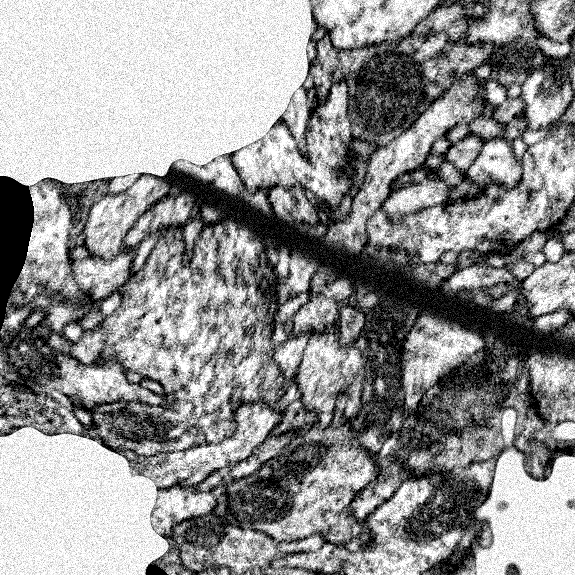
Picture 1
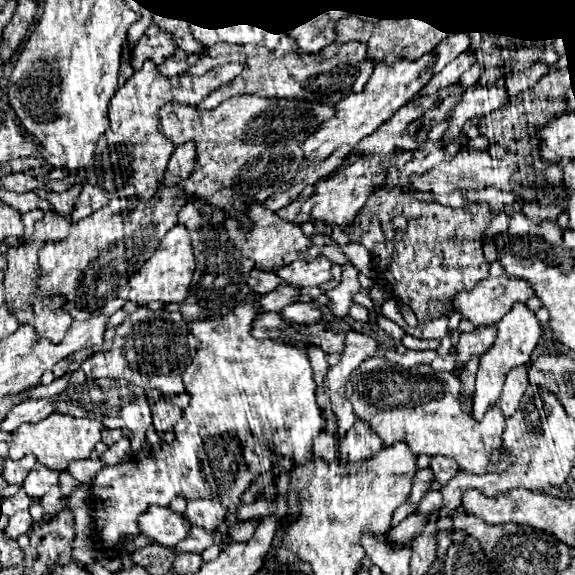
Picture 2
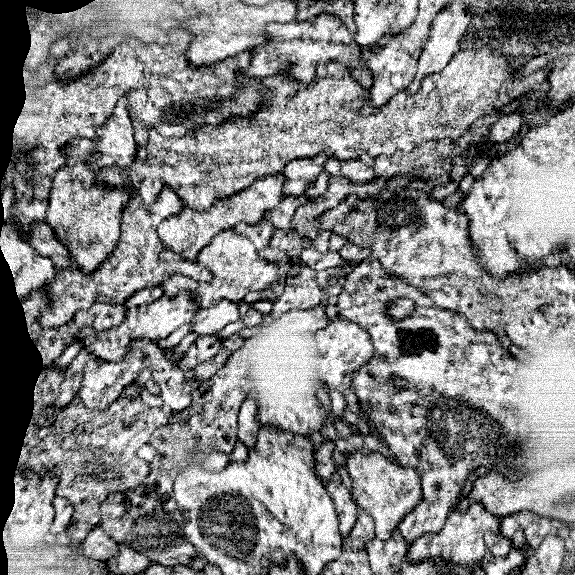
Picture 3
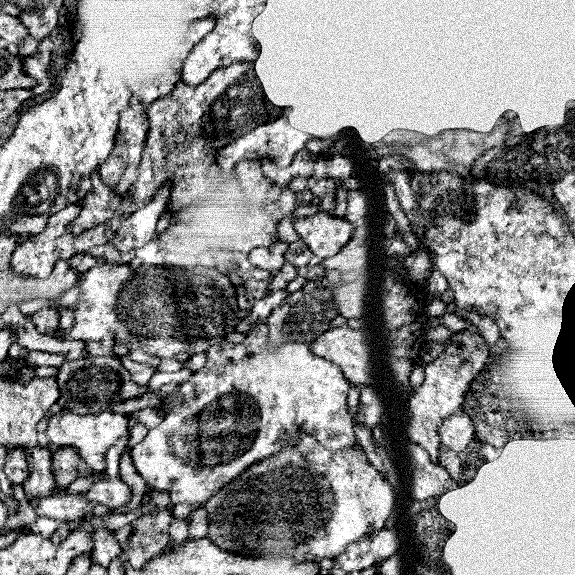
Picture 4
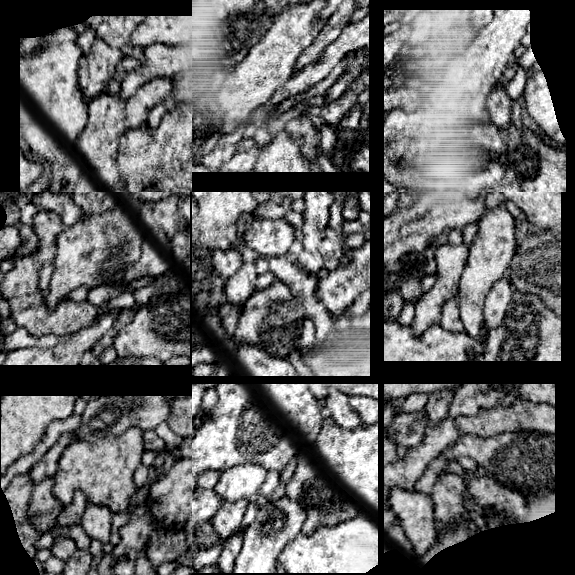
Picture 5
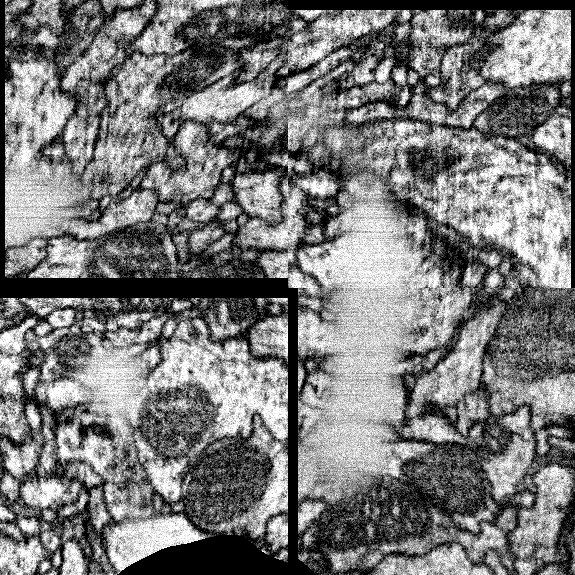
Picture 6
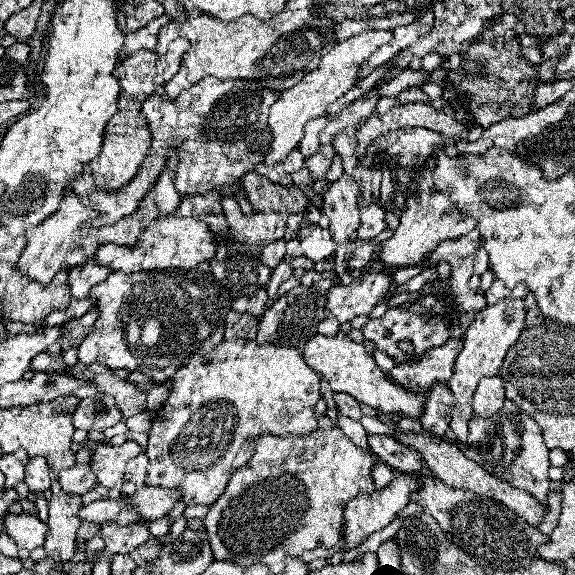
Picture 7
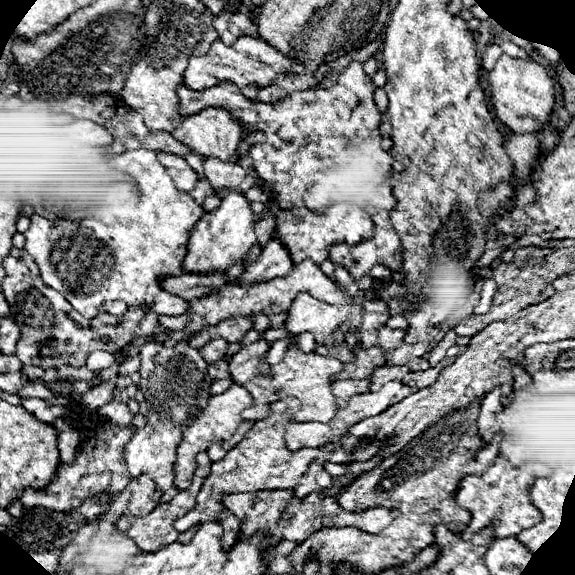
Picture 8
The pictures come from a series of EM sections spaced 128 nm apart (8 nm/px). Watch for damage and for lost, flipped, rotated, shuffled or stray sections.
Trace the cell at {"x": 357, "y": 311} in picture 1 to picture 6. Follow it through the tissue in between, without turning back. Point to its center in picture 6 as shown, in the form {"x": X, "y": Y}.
{"x": 200, "y": 209}

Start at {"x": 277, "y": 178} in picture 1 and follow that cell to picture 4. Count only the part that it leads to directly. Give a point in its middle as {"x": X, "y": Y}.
{"x": 306, "y": 504}

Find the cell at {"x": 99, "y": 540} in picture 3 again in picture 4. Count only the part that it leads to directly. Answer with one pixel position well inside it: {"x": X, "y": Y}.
{"x": 114, "y": 494}

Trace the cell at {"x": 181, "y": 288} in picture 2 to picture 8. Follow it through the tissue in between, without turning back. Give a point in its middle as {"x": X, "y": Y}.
{"x": 221, "y": 418}

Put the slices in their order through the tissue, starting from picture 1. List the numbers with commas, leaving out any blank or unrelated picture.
1, 2, 5, 7, 4, 6, 8, 3

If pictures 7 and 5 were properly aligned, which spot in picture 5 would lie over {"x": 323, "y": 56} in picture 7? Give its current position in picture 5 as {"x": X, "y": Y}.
{"x": 247, "y": 50}

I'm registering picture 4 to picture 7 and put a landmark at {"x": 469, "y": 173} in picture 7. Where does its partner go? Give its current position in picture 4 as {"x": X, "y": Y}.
{"x": 447, "y": 184}

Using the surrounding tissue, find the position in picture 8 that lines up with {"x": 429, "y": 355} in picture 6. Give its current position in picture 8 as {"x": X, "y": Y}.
{"x": 281, "y": 104}

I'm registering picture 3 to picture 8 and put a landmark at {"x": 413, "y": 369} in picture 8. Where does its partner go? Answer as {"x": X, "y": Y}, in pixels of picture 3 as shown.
{"x": 318, "y": 185}

